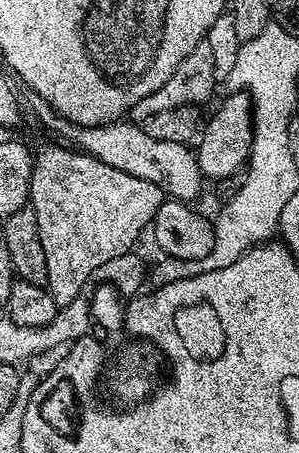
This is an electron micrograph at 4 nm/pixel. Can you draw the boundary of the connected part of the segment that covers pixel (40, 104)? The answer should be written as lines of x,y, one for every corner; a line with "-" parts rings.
33,92
25,95
24,102
30,105
32,113
38,117
42,126
47,126
54,134
59,134
67,143
73,144
81,153
91,154
104,164
112,164
112,168
120,168
120,172
128,172
128,176
140,176
140,180
148,180
160,187
163,195
179,202
193,203
194,197
202,190
204,177
197,163
195,151
187,143
172,140
152,140
141,125
129,120
109,122
103,126
78,126
62,118
40,95

